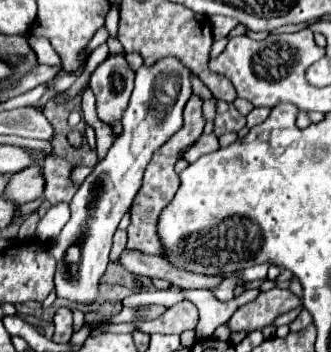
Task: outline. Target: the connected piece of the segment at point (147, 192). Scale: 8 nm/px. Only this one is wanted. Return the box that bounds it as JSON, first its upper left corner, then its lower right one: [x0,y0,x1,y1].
[126,97,206,257]

